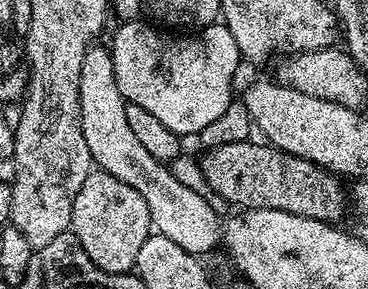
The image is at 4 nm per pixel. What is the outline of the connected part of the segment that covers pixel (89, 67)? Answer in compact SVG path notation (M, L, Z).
M93 45L88 48L87 53L82 57L82 71L78 73L82 137L86 137L86 146L90 149L93 164L99 170L110 173L110 177L118 177L118 181L130 185L130 189L135 189L142 196L142 201L146 201L146 209L150 209L150 221L155 234L170 237L170 241L174 241L174 245L182 245L186 253L204 257L207 251L214 250L220 243L221 212L212 208L189 186L182 185L165 164L150 157L148 150L139 143L137 135L126 125L126 103L118 89L118 81L114 81L114 61L111 50L107 46L100 46Z

